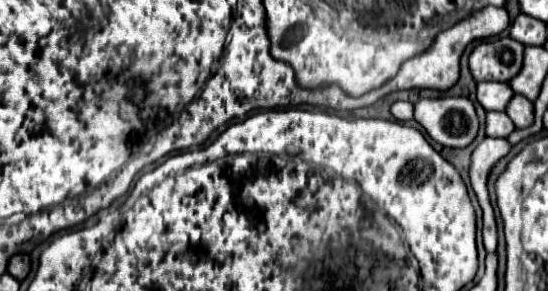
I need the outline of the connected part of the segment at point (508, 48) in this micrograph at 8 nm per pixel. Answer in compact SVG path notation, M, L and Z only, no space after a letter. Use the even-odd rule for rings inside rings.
M512 37L482 41L470 55L470 71L480 81L510 81L524 63L524 45ZM508 61L508 65L504 65Z

